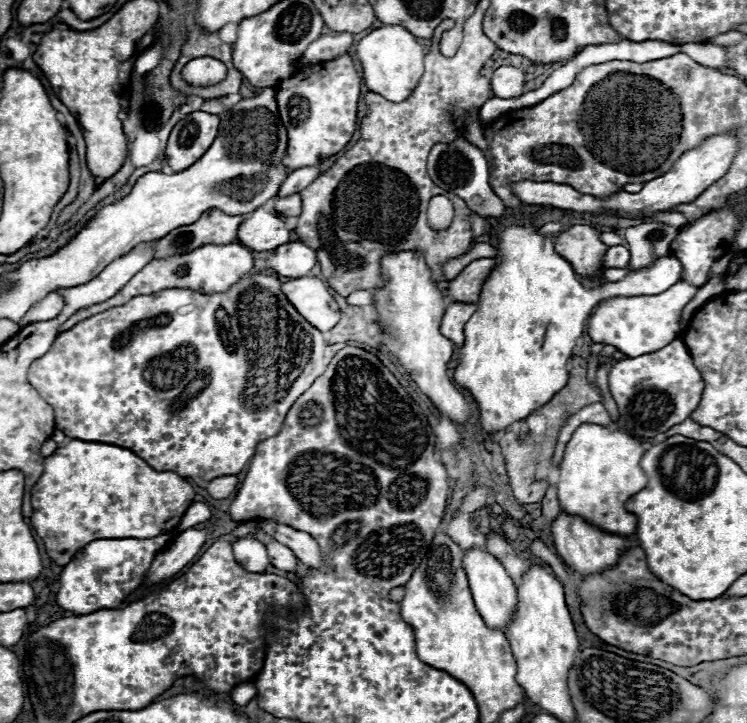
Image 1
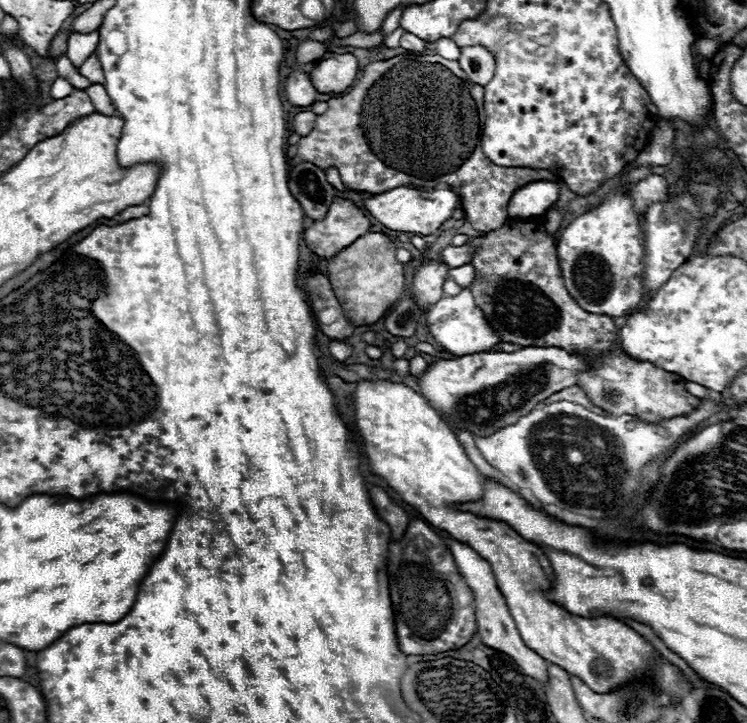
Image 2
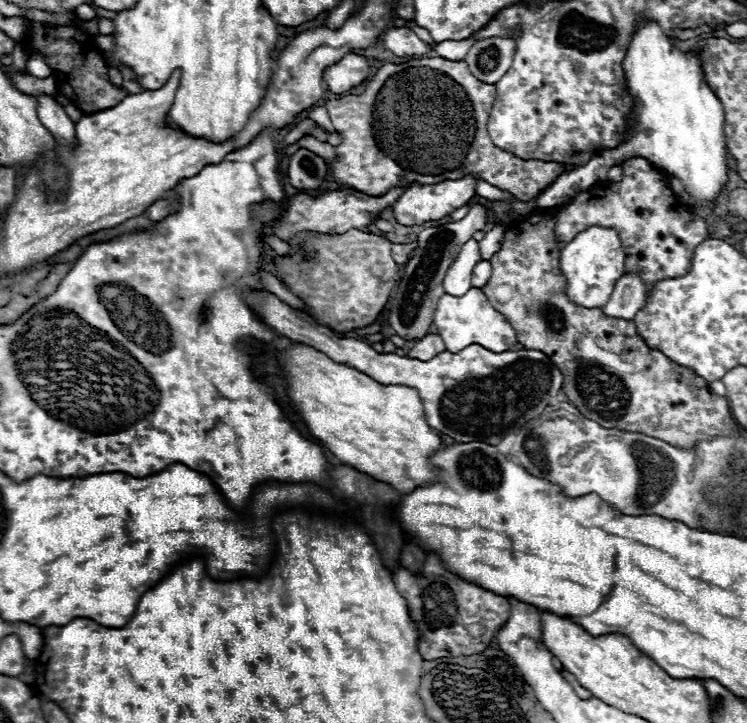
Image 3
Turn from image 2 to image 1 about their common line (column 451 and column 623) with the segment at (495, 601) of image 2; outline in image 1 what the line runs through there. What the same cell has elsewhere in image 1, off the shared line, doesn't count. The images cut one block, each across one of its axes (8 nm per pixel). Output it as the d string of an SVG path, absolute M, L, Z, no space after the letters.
M560 512L556 516L556 520L550 526L550 532L554 538L554 546L558 554L562 556L562 560L580 574L596 574L596 572L602 572L604 568L610 568L612 564L616 564L620 554L626 550L626 544L618 534L604 532L598 526L586 522L584 518L570 516L566 512Z

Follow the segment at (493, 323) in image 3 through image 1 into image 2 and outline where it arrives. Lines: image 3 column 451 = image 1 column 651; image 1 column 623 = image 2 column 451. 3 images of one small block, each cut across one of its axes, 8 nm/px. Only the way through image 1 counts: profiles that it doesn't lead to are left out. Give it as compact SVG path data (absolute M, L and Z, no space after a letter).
M464 288L458 296L442 296L436 304L432 304L424 312L424 320L426 320L430 334L436 338L436 342L446 352L452 352L458 356L464 356L468 352L490 350L500 342L500 336L484 320L484 312L480 312L480 308L476 308L474 296L472 296L472 292L468 292L468 288Z

